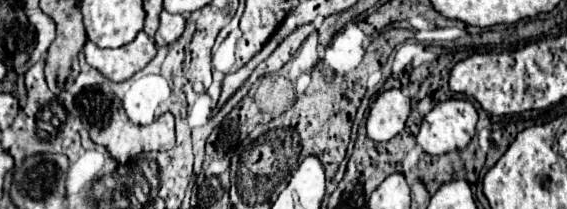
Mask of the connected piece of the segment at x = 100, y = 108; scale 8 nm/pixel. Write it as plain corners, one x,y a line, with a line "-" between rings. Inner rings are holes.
101,93
97,99
85,95
85,99
81,99
81,107
83,107
83,115
89,123
89,135
91,135
93,143
99,143
99,145
107,147
107,151
119,163
125,163
131,157
135,157
139,153
145,153
145,151
167,151
175,145
175,127
173,127
173,115
171,113
161,115
151,125
139,127
139,125
133,125
127,119
127,115
123,111
123,105
115,99
113,93

